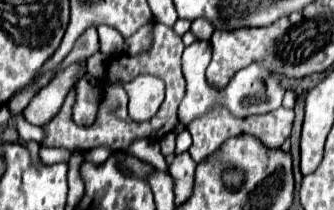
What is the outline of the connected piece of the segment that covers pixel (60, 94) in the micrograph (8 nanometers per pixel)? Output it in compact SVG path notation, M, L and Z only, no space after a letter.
M72 64L66 70L62 70L56 78L50 80L48 86L44 86L32 98L32 102L24 110L28 122L32 122L36 126L42 126L44 122L48 122L50 116L54 116L60 110L60 106L62 106L68 90L74 84L76 84L76 64Z

